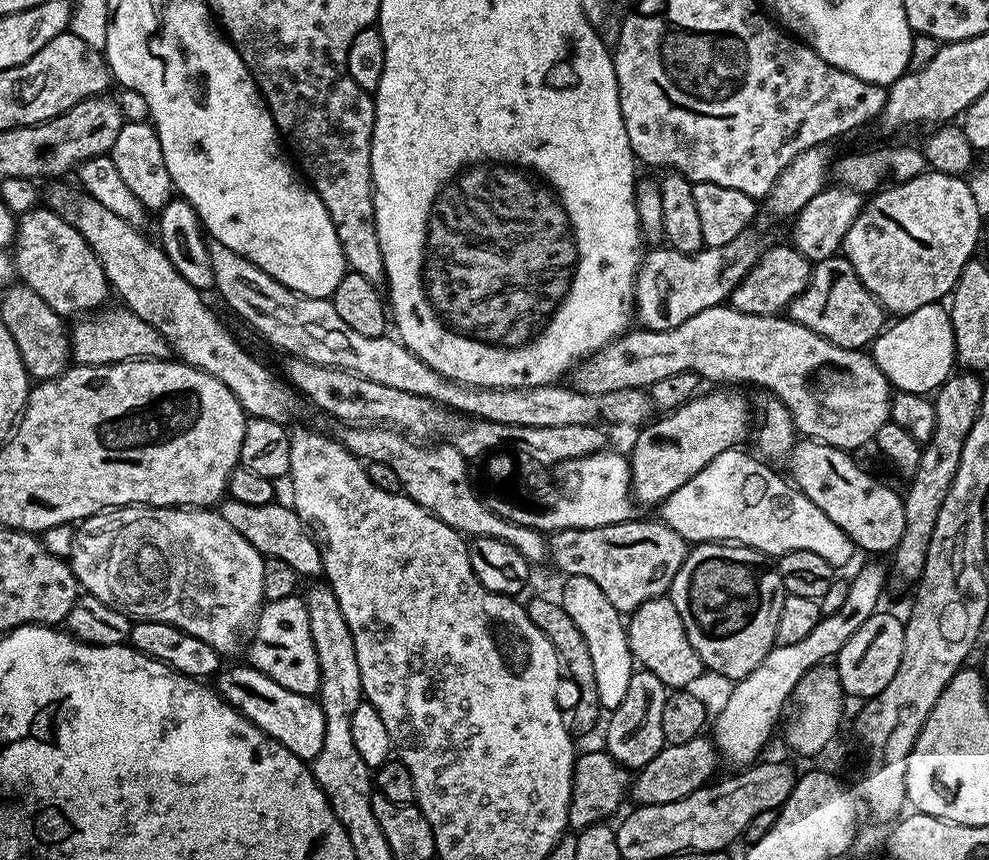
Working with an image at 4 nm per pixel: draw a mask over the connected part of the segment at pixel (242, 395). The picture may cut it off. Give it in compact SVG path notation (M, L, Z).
M64 182L53 184L56 185L47 203L73 224L82 238L86 238L106 274L111 291L120 295L119 303L138 314L142 322L150 322L150 326L154 326L154 330L166 338L175 357L192 368L218 378L218 382L222 382L222 386L226 386L226 390L238 398L242 410L249 417L270 418L279 424L288 422L296 408L297 393L282 380L276 380L258 357L251 356L232 337L227 326L200 297L203 296L201 289L190 286L190 282L186 282L186 278L174 270L174 262L166 258L159 243L152 241L151 244L137 225L118 218L118 214L106 210L102 202L94 202L94 198L83 191L71 192Z

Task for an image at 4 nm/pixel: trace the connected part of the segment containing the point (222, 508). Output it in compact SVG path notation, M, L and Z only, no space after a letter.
M225 498L220 501L218 511L222 518L226 518L226 523L234 526L234 530L238 530L238 534L242 534L242 538L246 538L246 542L250 542L250 546L254 546L254 550L258 550L261 556L286 562L286 566L290 566L290 570L294 570L297 577L319 577L324 571L320 547L312 539L312 533L308 531L296 509L287 503L280 503L250 506L246 502Z

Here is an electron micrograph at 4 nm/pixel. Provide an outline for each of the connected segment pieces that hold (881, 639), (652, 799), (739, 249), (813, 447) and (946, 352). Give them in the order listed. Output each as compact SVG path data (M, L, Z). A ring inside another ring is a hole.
M878 610L854 632L839 652L834 667L846 696L869 700L877 696L893 681L901 662L905 641L904 620L885 610Z
M707 735L696 736L684 745L667 745L635 773L630 784L631 799L636 799L637 805L678 802L709 783L717 775L716 764L718 765L716 746Z
M746 231L734 242L730 242L721 248L703 247L696 253L679 253L669 246L656 248L652 253L645 255L640 261L640 270L636 274L636 302L634 316L641 320L644 328L655 332L662 330L674 330L674 326L682 326L686 318L694 318L702 310L712 308L715 304L725 303L732 295L732 289L742 278L756 265L756 259L762 251L762 243L753 231Z
M811 438L797 439L792 451L786 457L788 464L787 475L791 483L799 488L830 522L834 522L844 533L851 538L853 545L857 549L865 548L868 552L891 553L902 538L902 530L906 526L906 514L904 513L904 501L901 493L895 492L892 488L887 488L880 480L875 480L866 469L860 468L860 464L855 460L851 451L835 448L829 444L822 444L819 440Z
M939 301L905 313L877 336L871 346L872 360L882 370L889 385L906 393L935 393L956 366L956 343L951 311Z

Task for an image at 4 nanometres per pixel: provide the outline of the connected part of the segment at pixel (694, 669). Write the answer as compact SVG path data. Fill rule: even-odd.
M671 595L642 602L642 606L635 608L627 617L626 631L633 661L643 671L654 674L665 688L687 689L700 675L705 675L704 663L698 658L694 646L690 646L690 638L686 638L686 626L682 626L682 618L678 618Z

